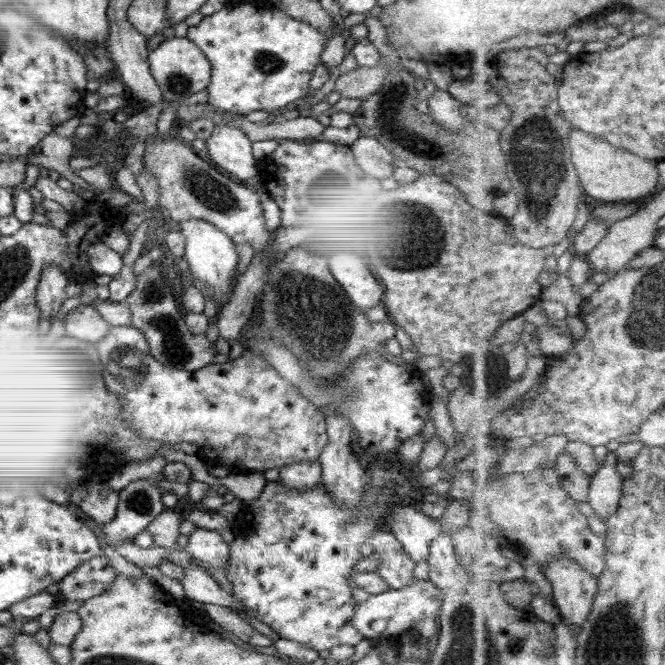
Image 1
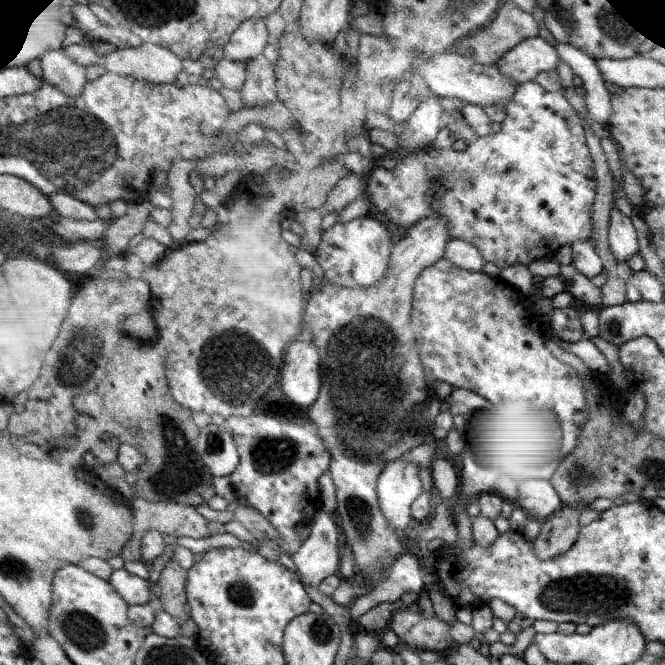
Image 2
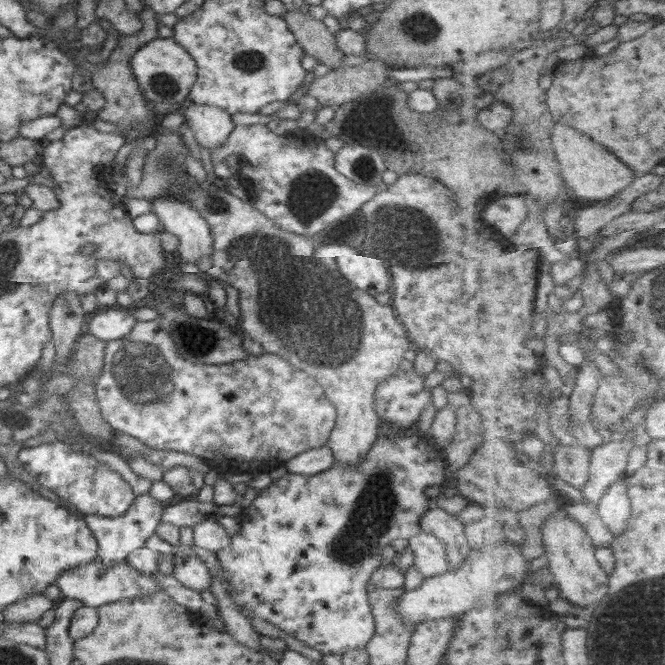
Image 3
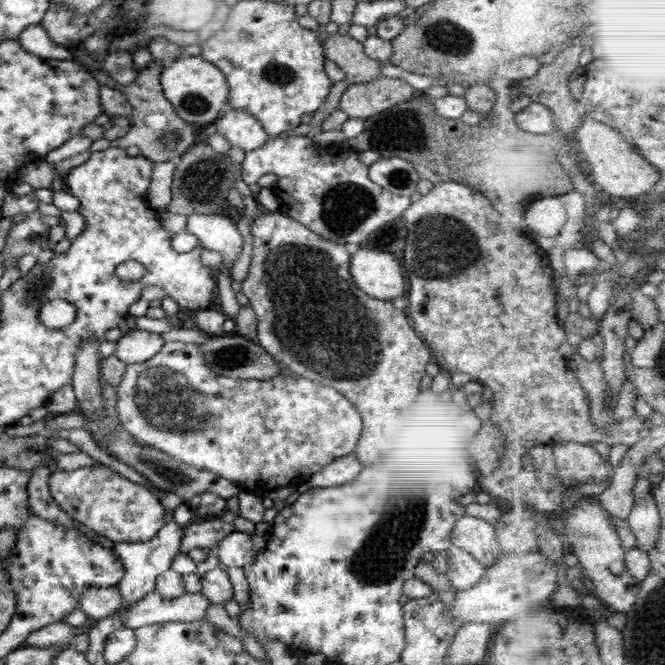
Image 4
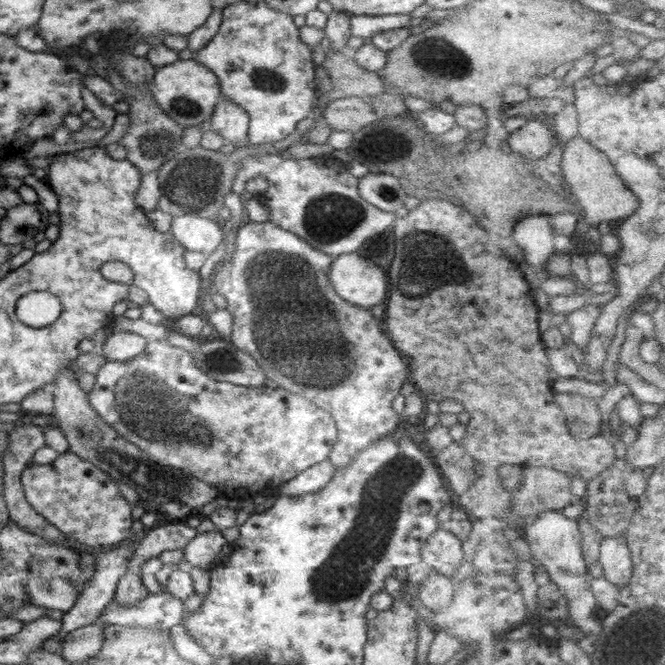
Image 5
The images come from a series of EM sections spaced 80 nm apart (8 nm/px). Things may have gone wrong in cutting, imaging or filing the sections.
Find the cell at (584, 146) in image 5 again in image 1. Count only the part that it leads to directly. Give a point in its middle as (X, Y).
(608, 173)

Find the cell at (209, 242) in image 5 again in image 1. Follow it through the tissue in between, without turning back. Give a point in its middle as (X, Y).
(211, 257)

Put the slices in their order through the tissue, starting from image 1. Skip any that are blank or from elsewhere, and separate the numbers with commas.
1, 2, 3, 4, 5

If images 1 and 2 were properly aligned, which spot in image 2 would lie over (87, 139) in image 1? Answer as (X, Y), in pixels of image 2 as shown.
(425, 645)

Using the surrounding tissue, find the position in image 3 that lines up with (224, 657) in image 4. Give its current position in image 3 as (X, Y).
(190, 637)

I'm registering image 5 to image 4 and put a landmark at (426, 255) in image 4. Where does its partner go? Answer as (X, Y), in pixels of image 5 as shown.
(410, 271)

